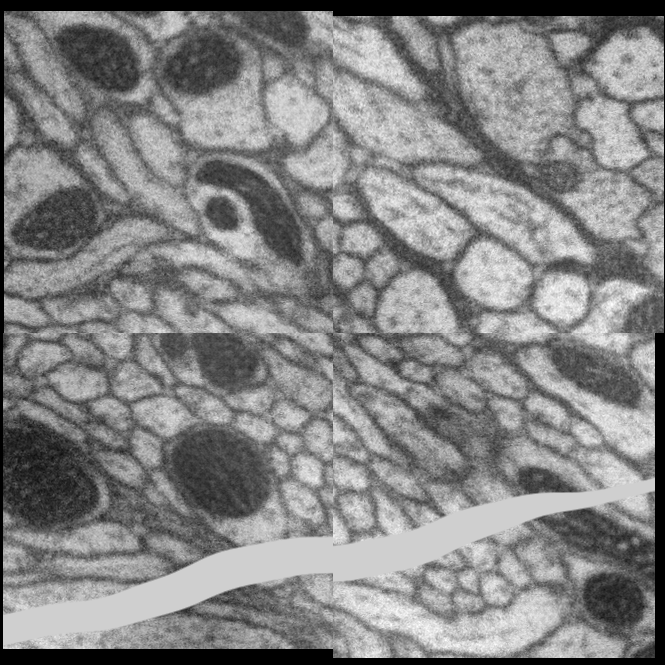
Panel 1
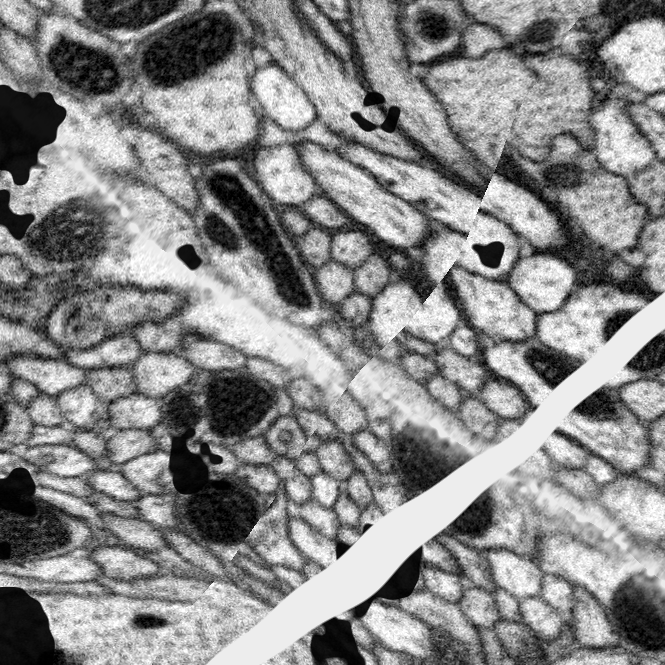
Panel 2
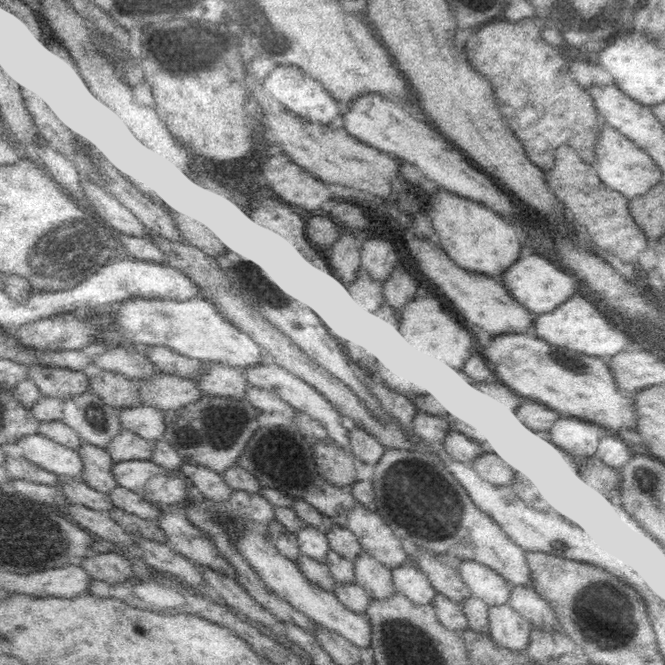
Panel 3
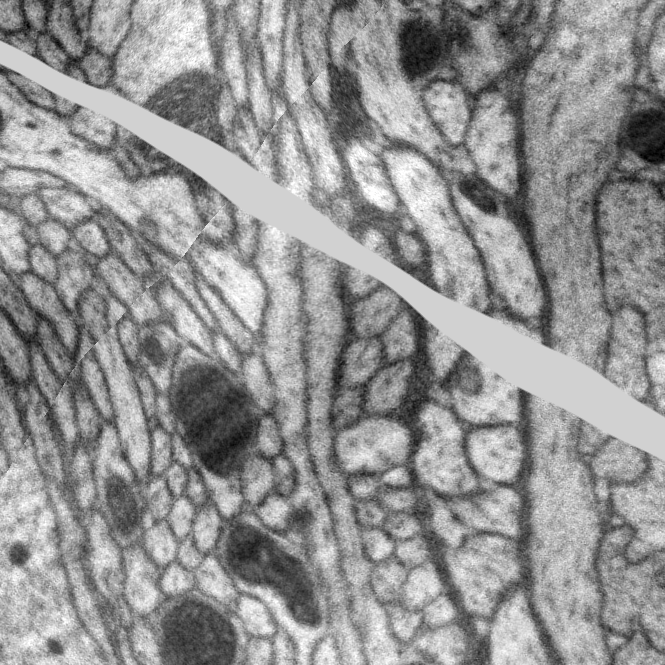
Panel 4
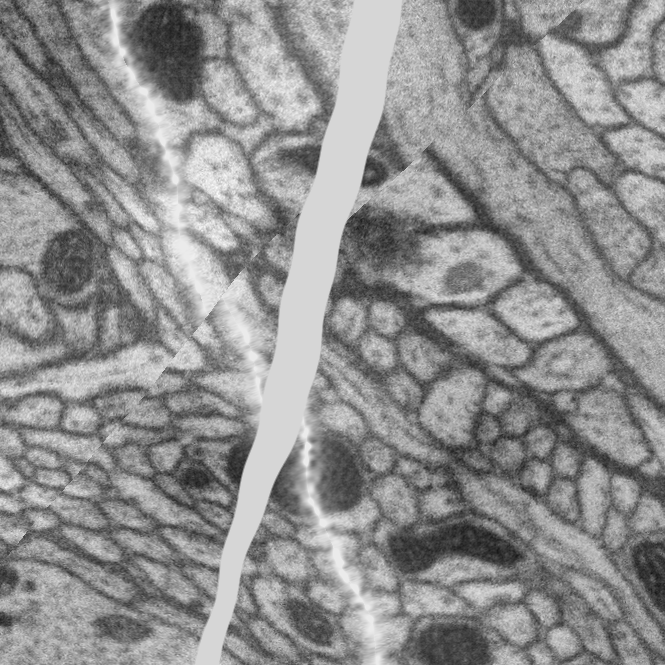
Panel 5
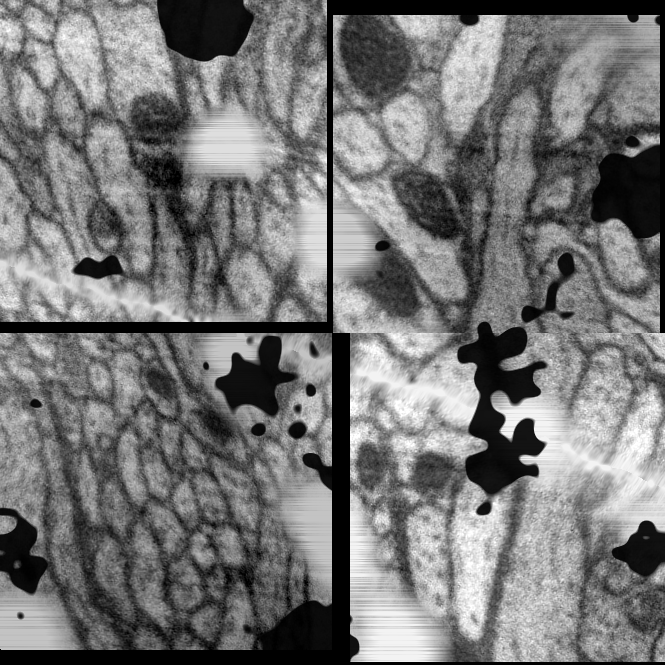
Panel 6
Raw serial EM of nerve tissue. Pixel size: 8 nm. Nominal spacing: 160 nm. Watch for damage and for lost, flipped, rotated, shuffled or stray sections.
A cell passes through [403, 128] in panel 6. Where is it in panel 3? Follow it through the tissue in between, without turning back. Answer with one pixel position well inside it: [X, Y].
[301, 95]

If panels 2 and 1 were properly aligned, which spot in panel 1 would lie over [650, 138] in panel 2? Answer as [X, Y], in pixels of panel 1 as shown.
[638, 148]

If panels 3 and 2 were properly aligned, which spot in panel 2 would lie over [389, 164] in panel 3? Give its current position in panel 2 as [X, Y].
[357, 181]

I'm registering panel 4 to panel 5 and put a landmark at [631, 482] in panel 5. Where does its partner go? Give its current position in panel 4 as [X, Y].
[443, 618]

